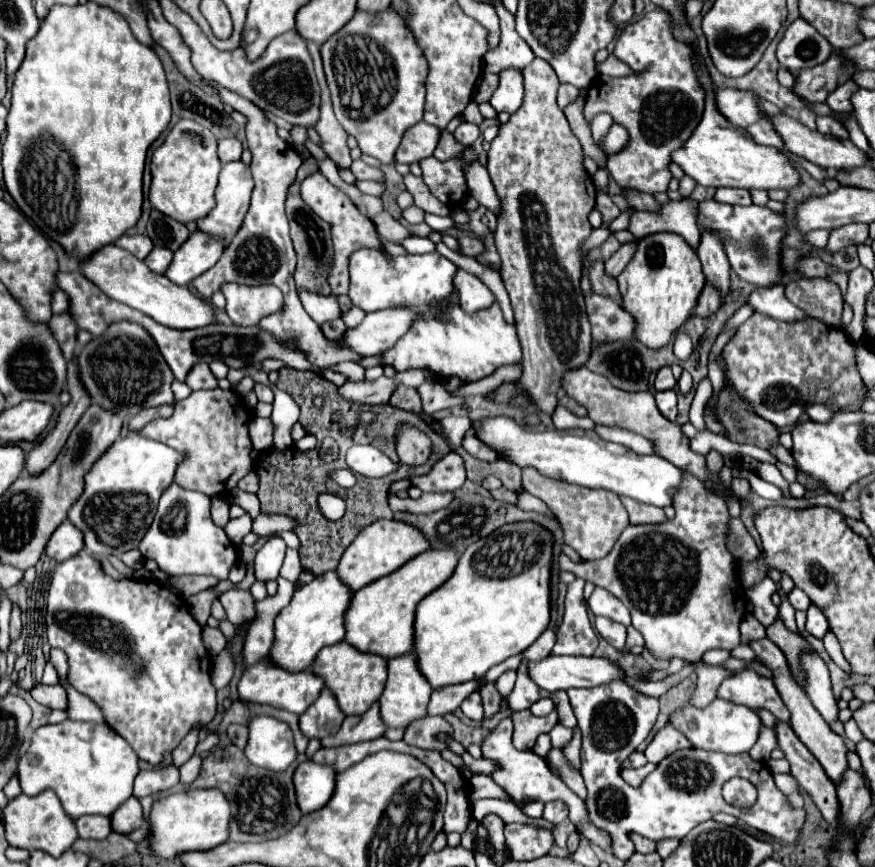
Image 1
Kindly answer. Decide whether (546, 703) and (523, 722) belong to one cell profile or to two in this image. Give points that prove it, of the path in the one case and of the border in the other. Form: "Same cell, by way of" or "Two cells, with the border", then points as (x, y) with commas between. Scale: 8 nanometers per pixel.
Two cells, with the border (529, 709), (529, 711), (534, 716), (539, 717), (547, 716), (548, 714), (550, 714), (550, 712), (553, 712), (555, 709)

